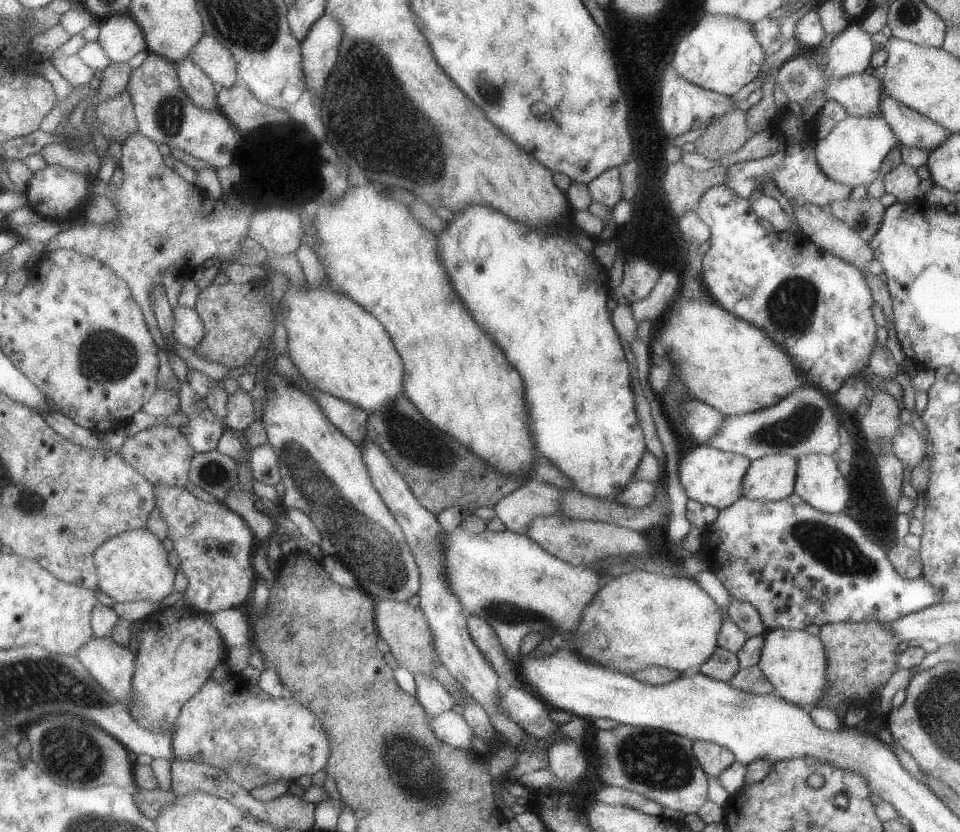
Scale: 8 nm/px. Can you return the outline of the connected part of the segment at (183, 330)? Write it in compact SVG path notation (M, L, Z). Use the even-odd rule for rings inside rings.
M180 304L178 308L175 308L174 320L176 320L175 336L177 340L196 350L207 335L205 319L195 308Z

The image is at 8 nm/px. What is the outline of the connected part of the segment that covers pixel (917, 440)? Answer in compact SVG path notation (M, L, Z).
M901 424L893 436L893 451L904 466L914 468L926 456L927 443L914 427Z

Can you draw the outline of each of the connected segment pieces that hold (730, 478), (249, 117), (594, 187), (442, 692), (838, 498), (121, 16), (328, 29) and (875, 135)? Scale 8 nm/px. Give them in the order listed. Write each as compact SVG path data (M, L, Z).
M692 445L682 451L679 460L679 481L686 496L700 504L725 509L742 496L742 481L751 460L742 455L724 452L710 445Z
M240 82L234 88L219 87L221 110L243 132L254 132L270 124L288 124L292 122L290 113L262 102L258 95L245 83Z
M621 167L609 168L587 185L593 200L608 206L610 209L623 199Z
M419 674L416 675L416 684L417 696L432 716L438 717L445 712L458 709L454 696L448 692L448 688L440 680L427 674Z
M807 454L797 458L795 493L815 509L825 513L839 513L849 503L849 484L838 469L837 461L827 454Z
M130 12L116 13L100 21L100 41L113 62L127 63L138 52L149 52L145 30Z
M326 14L313 26L303 42L305 73L309 86L318 94L326 92L328 88L328 80L341 57L344 36L341 22Z
M848 115L838 121L831 132L815 144L815 155L820 170L834 182L852 189L860 184L868 187L881 173L881 164L893 146L899 145L895 132L879 117L855 117Z

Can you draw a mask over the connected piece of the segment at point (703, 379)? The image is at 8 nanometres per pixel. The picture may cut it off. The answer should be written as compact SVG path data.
M678 297L666 312L658 340L665 348L667 365L694 399L708 403L724 416L773 406L805 383L789 354L778 342L774 342L761 328L734 316L722 305Z

